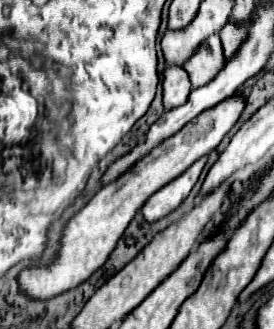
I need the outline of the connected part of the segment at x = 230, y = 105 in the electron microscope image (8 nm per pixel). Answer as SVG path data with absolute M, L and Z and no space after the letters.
M242 94L218 102L216 106L198 114L198 118L188 122L174 136L166 138L156 148L152 148L144 158L140 158L132 168L120 174L114 182L102 186L92 196L92 200L66 224L60 256L48 268L22 270L22 274L18 276L20 290L24 294L30 294L32 298L52 298L54 294L60 294L66 288L78 286L82 278L90 278L108 260L118 238L122 236L122 232L134 218L134 214L142 208L142 204L164 184L178 178L198 158L208 156L228 134L228 130L236 124L244 106L246 106L246 96Z

